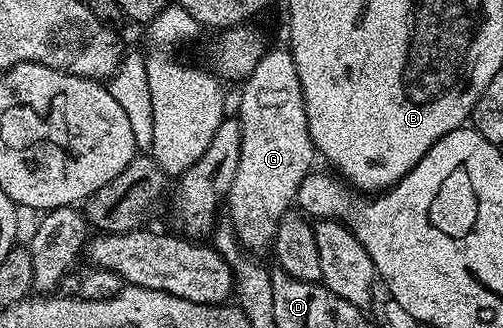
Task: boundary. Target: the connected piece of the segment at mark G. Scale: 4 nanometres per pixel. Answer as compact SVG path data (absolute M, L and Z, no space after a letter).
M268 49L267 53L261 56L257 68L253 68L251 75L242 83L241 89L243 95L238 115L241 128L241 161L237 164L237 176L233 176L233 184L227 193L225 206L226 209L231 209L229 224L237 232L244 250L270 251L280 220L292 209L293 203L299 197L303 181L312 173L314 166L311 165L314 164L315 158L317 159L317 151L309 136L303 89L301 80L297 76L297 64L293 60L290 49Z

